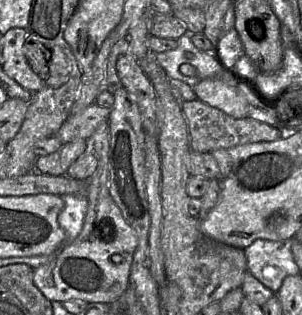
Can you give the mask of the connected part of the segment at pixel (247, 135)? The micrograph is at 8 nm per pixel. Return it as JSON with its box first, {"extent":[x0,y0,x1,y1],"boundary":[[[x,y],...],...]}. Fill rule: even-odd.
{"extent":[181,99,284,153],"boundary":[[[198,99],[182,101],[181,110],[187,121],[189,147],[190,151],[193,152],[211,153],[218,149],[228,149],[249,143],[272,142],[284,136],[283,133],[275,127],[249,117],[235,119]]]}

